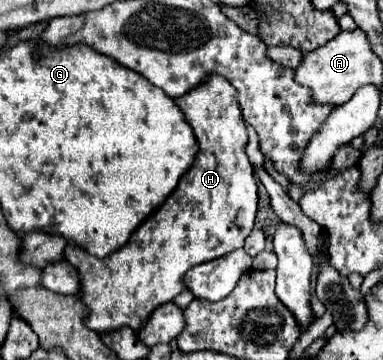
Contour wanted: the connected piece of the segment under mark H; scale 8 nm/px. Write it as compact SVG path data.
M212 77L196 93L178 97L176 105L190 123L200 151L174 193L132 233L122 249L108 257L98 259L72 243L64 249L64 259L80 275L78 297L88 307L84 325L100 335L120 327L140 331L156 307L186 291L184 277L188 269L240 249L254 229L258 185L246 157L248 131L236 101L236 89L224 77Z

